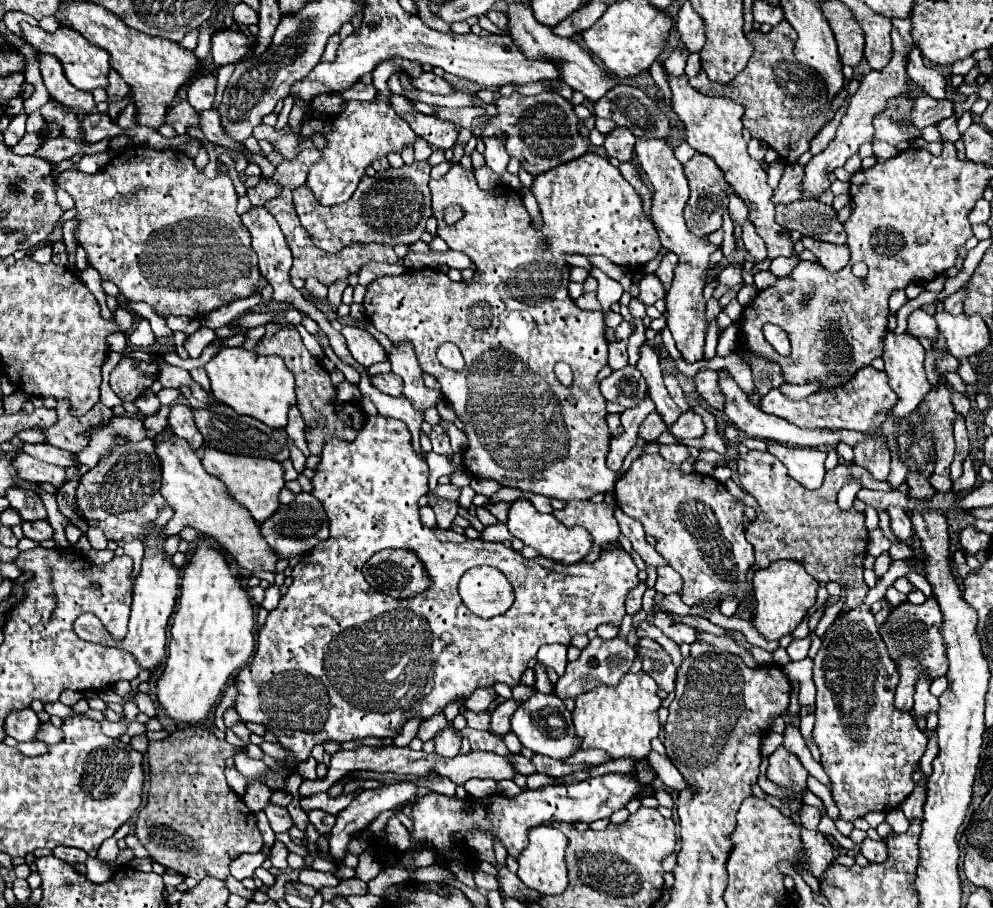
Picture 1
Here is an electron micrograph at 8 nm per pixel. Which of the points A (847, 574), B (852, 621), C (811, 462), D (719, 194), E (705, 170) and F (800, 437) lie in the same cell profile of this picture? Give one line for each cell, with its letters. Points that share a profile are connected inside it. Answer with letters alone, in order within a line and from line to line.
A
B
C
D E
F

